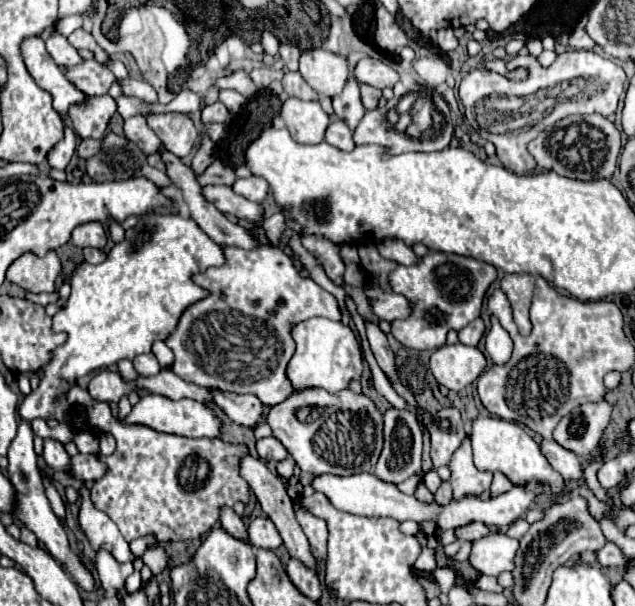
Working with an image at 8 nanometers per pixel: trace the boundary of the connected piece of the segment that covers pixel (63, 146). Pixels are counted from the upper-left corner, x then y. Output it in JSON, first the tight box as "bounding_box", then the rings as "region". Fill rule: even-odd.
{"bounding_box":[48,124,76,170],"region":[[[66,124],[66,126],[64,126],[64,138],[62,138],[62,140],[50,150],[50,154],[48,154],[50,166],[52,166],[52,168],[58,168],[58,170],[64,170],[64,168],[68,166],[74,150],[76,150],[76,134],[74,134],[74,130]]]}

